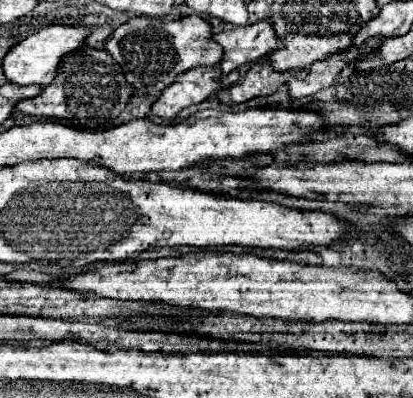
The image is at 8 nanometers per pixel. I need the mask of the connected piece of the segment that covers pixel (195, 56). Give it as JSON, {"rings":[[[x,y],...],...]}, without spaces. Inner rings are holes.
{"rings":[[[184,16],[178,20],[132,18],[108,38],[106,50],[122,66],[126,80],[138,92],[162,92],[178,74],[196,66],[216,66],[222,60],[222,46],[212,40],[210,24],[200,16]]]}

